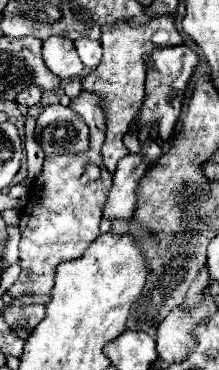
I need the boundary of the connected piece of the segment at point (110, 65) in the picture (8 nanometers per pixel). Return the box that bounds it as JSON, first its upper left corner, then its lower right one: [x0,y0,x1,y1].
[82,16,184,174]

